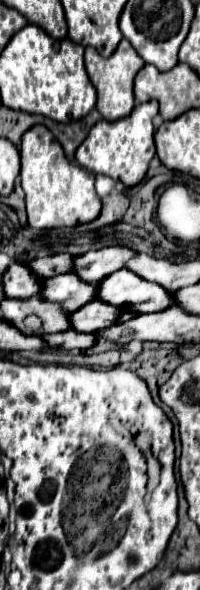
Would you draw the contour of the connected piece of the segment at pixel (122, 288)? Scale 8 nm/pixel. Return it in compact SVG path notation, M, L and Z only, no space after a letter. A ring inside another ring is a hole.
M125 268L101 280L101 290L97 298L137 314L149 314L157 310L167 310L167 306L175 306L175 298L169 290Z

